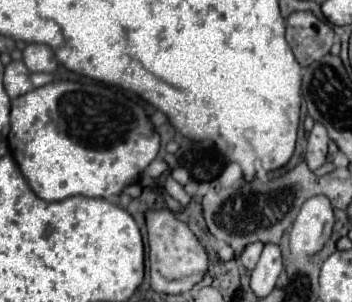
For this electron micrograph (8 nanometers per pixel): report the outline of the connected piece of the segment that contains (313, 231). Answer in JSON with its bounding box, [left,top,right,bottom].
[290,196,334,254]

